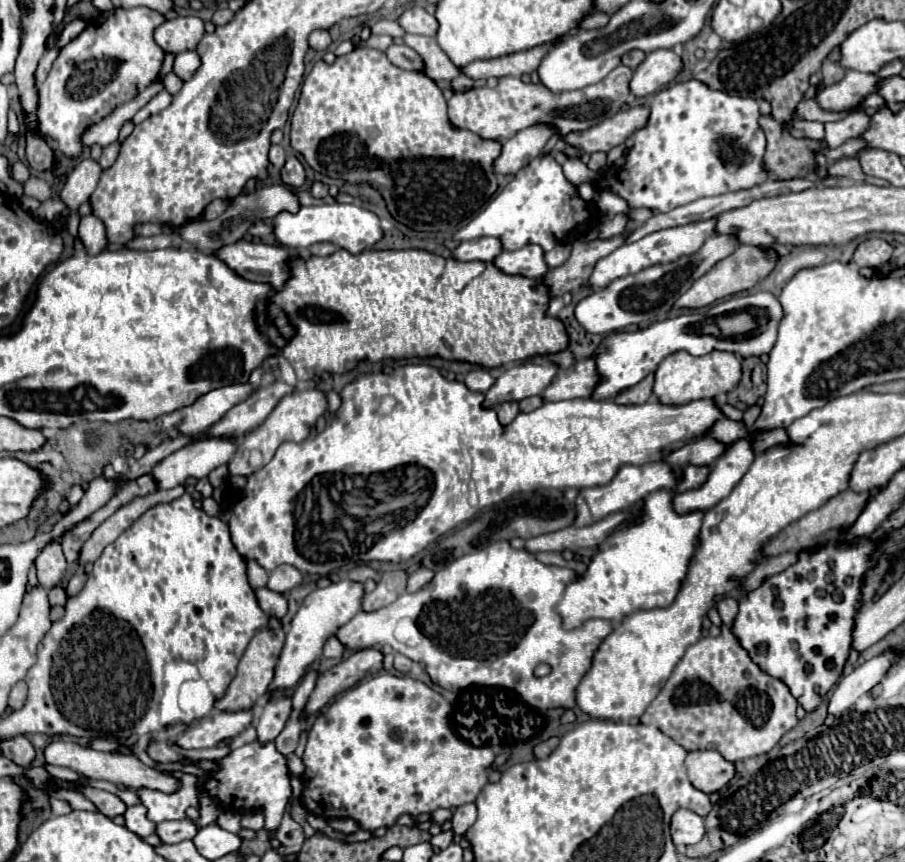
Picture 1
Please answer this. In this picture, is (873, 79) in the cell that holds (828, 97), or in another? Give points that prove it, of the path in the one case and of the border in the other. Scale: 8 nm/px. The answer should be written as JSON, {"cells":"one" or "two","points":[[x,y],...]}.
{"cells":"one","points":[[849,89]]}

